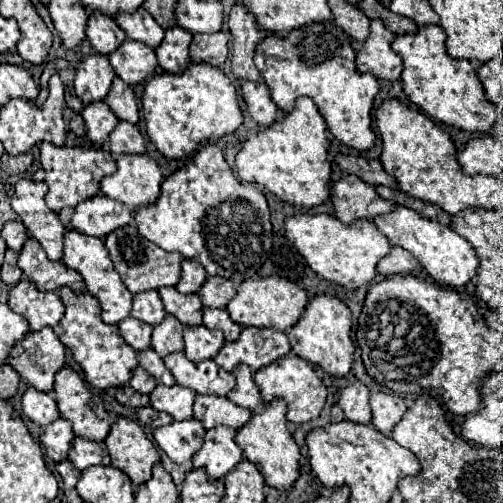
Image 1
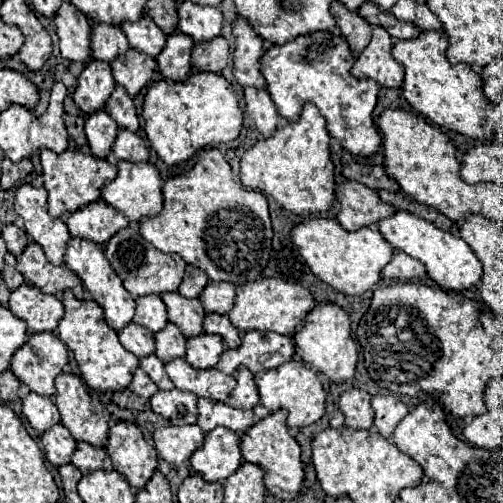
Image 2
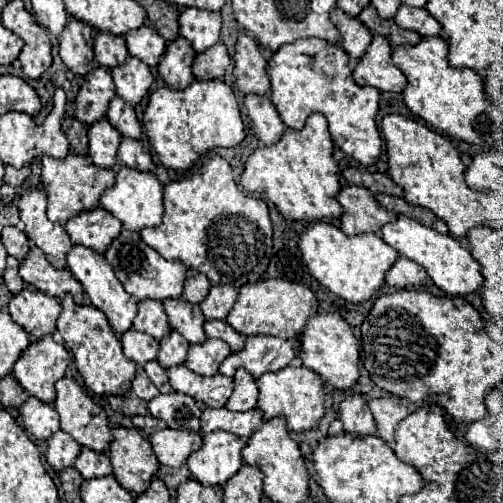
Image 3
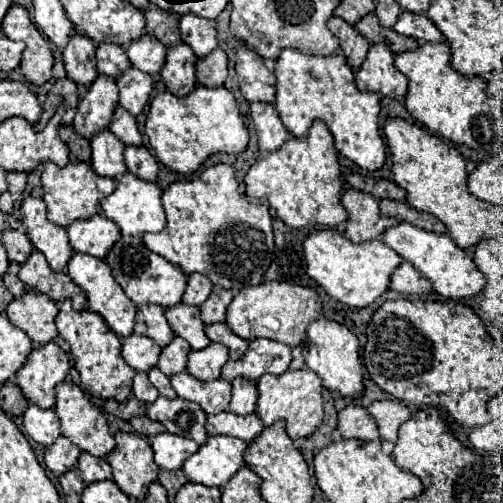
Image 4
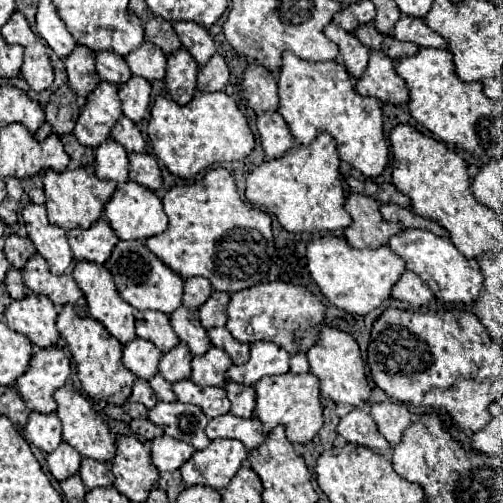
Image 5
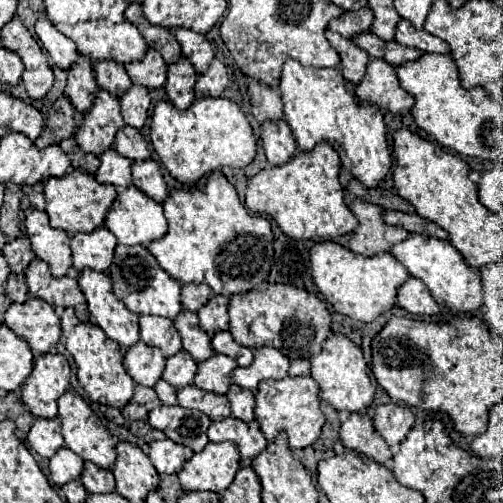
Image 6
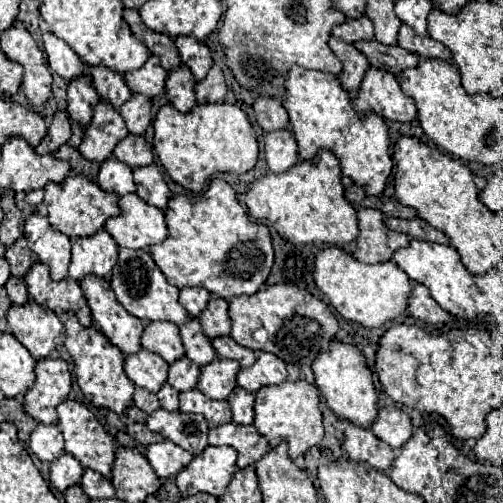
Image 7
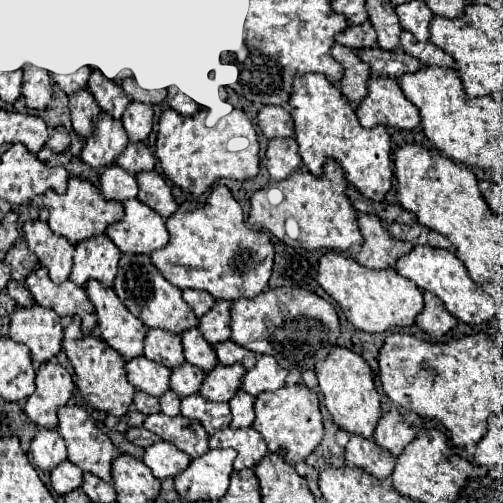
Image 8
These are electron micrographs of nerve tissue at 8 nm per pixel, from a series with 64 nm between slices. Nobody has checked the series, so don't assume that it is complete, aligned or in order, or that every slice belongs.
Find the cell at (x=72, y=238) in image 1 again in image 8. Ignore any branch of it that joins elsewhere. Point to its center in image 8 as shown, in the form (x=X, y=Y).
(x=116, y=326)

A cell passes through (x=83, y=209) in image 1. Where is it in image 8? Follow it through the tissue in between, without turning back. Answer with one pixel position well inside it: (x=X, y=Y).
(x=96, y=259)

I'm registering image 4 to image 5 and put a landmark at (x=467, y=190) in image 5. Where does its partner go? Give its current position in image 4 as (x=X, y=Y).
(x=467, y=190)

